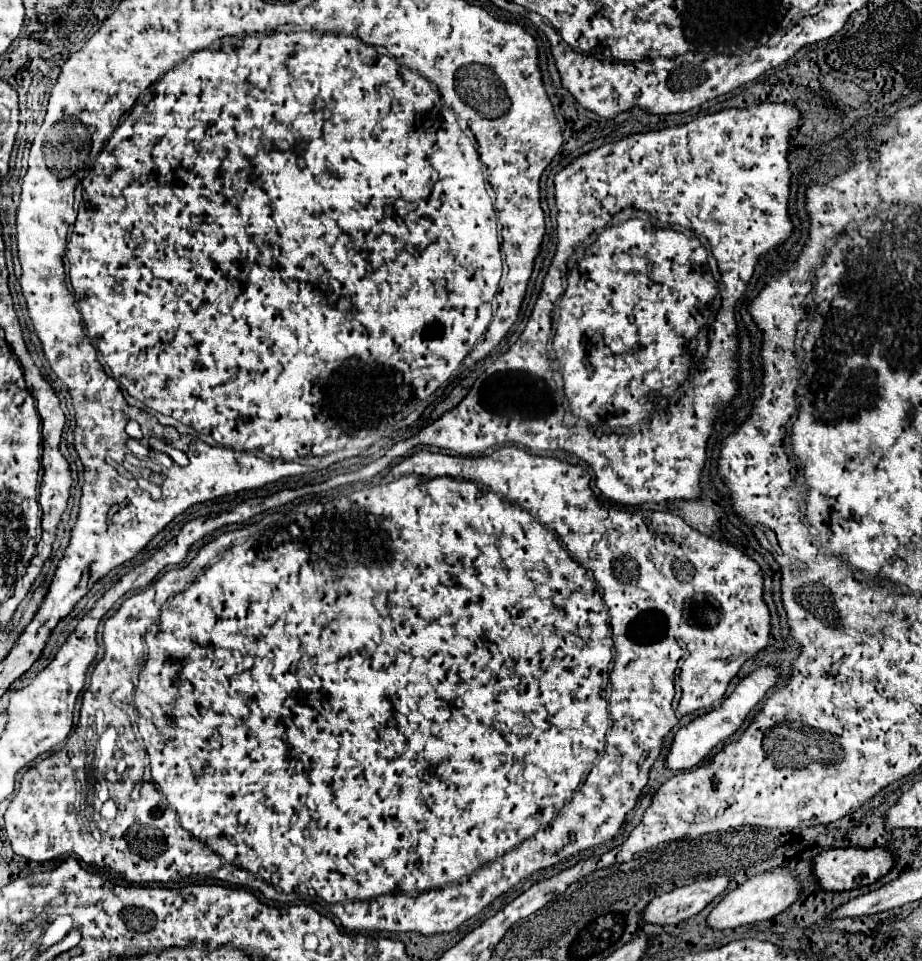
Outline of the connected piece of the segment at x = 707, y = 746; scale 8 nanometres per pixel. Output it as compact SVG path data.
M772 666L758 668L756 672L752 672L750 676L746 676L734 688L734 692L728 698L722 700L720 706L712 708L710 712L706 712L706 714L694 718L692 722L688 722L686 726L682 726L676 732L676 736L674 736L672 744L670 744L670 750L666 754L666 768L670 768L670 770L690 770L696 764L700 764L716 744L720 744L722 740L726 740L728 736L732 736L742 726L746 714L764 698L764 694L772 686L776 686L776 682L778 682L778 674L776 674L776 670Z

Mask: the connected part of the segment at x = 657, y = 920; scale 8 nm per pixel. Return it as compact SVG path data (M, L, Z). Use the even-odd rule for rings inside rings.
M720 874L706 880L696 880L684 888L676 888L650 902L642 912L642 920L650 924L678 924L702 912L716 896L728 888L730 876Z

